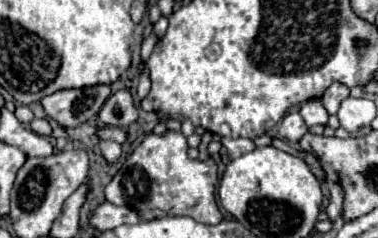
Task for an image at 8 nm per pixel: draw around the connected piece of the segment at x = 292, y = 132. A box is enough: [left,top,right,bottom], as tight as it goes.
[279,112,307,142]

